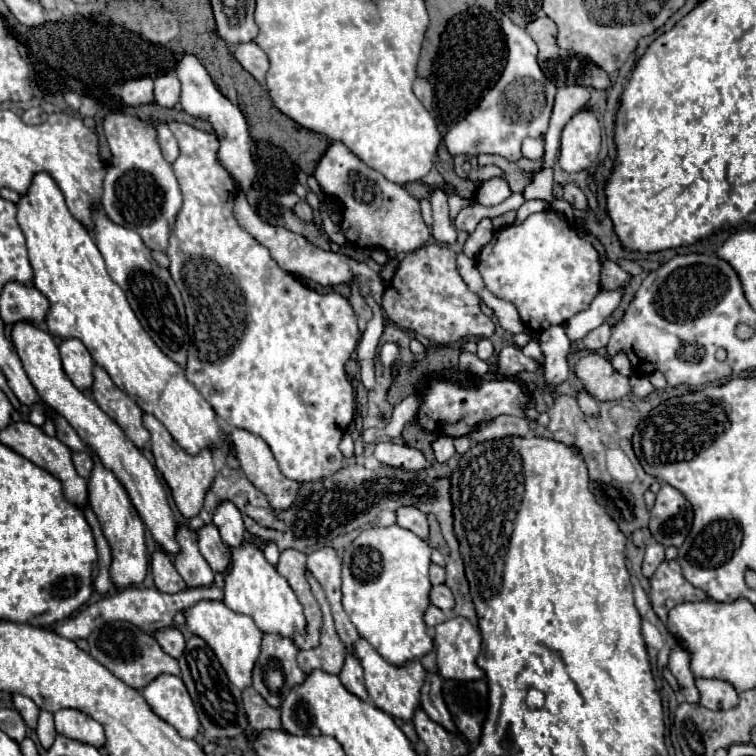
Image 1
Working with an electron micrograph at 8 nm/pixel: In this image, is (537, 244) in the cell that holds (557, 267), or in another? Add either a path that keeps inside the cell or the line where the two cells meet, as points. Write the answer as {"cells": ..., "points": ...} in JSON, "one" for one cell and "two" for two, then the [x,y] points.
{"cells":"one","points":[[545,262]]}

